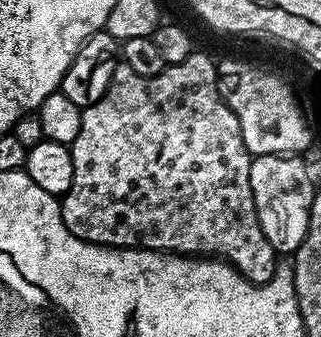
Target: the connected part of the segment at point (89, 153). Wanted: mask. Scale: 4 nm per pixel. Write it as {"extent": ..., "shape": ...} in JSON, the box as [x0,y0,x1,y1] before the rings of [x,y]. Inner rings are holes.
{"extent":[61,49,279,283],"shape":[[[195,49],[187,57],[187,61],[170,63],[155,77],[139,77],[135,69],[125,62],[118,62],[115,73],[111,73],[111,85],[107,85],[107,93],[95,101],[95,105],[84,108],[81,112],[79,137],[71,144],[75,177],[71,181],[71,189],[61,199],[61,216],[75,233],[75,237],[85,239],[89,243],[100,243],[103,247],[139,247],[143,251],[164,251],[186,257],[216,257],[232,263],[234,269],[247,281],[266,283],[271,281],[277,272],[279,262],[278,252],[273,250],[271,241],[263,233],[259,225],[259,217],[255,209],[255,197],[251,193],[251,165],[247,145],[243,141],[243,129],[239,129],[239,117],[231,113],[231,109],[223,101],[217,91],[217,63],[209,55],[204,55],[201,49]]]}

